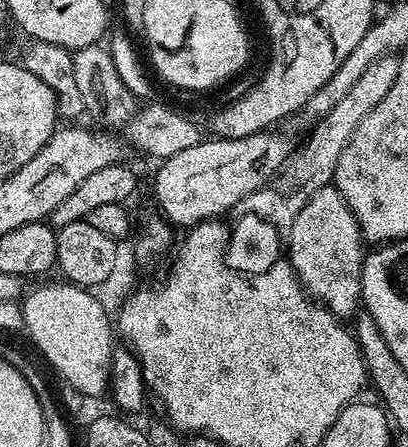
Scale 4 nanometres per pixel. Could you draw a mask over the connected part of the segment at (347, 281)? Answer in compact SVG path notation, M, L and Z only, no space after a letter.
M328 184L316 190L305 204L305 208L297 212L297 220L293 220L289 237L291 237L289 261L304 291L312 299L322 303L336 318L350 319L361 306L365 242L359 233L359 225L353 212L334 185Z

